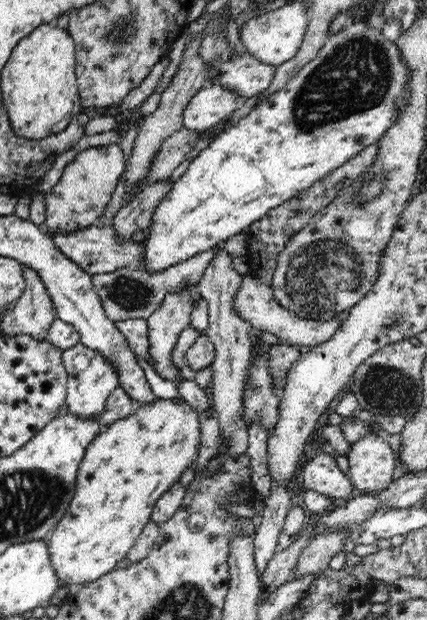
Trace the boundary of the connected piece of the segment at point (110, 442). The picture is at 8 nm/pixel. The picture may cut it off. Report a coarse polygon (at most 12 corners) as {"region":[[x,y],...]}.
{"region":[[183,398],[88,445],[43,541],[62,587],[113,572],[193,463]]}

